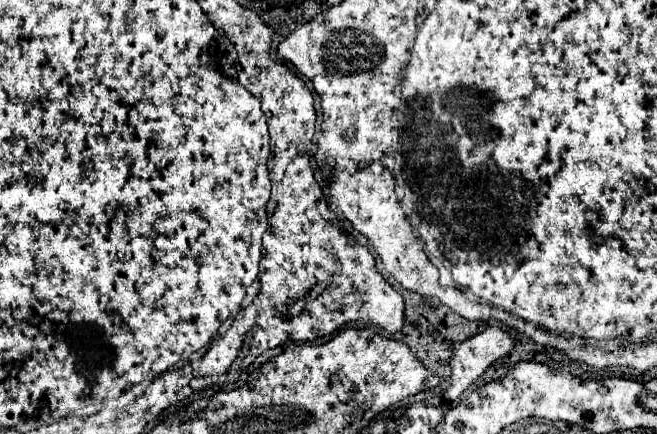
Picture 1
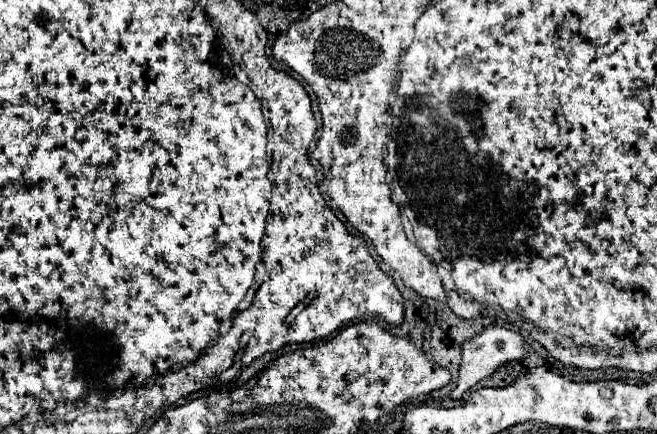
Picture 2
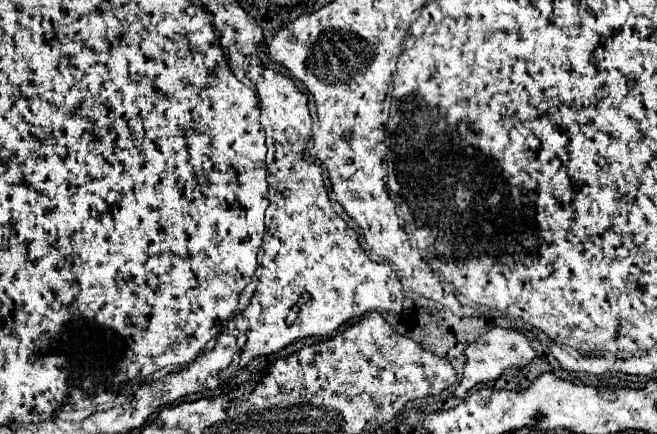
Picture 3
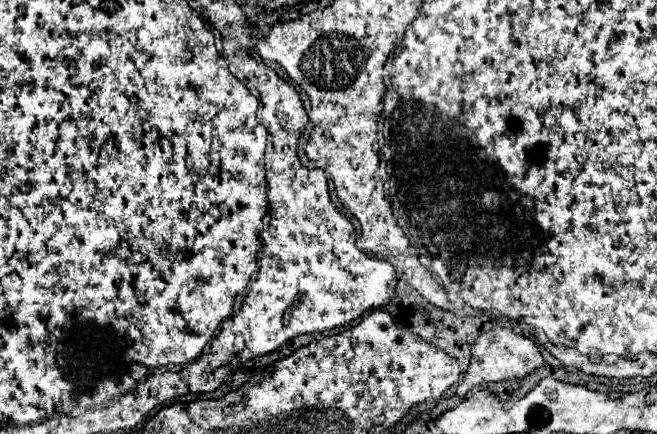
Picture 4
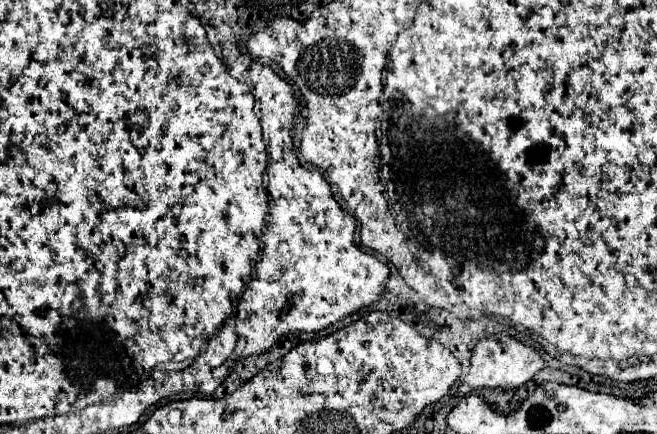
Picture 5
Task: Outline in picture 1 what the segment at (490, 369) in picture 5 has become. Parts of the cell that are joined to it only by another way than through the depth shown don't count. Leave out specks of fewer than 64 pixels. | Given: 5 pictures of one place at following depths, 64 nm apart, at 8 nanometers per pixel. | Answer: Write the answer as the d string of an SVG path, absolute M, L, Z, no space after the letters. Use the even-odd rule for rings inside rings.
M488 326L486 330L482 330L480 334L464 340L464 342L458 342L454 344L454 356L450 360L450 368L452 368L452 378L450 378L450 388L444 392L444 398L446 400L456 400L472 382L476 382L488 366L492 366L496 360L508 356L516 346L516 338L502 330L502 328L496 328L496 326Z

